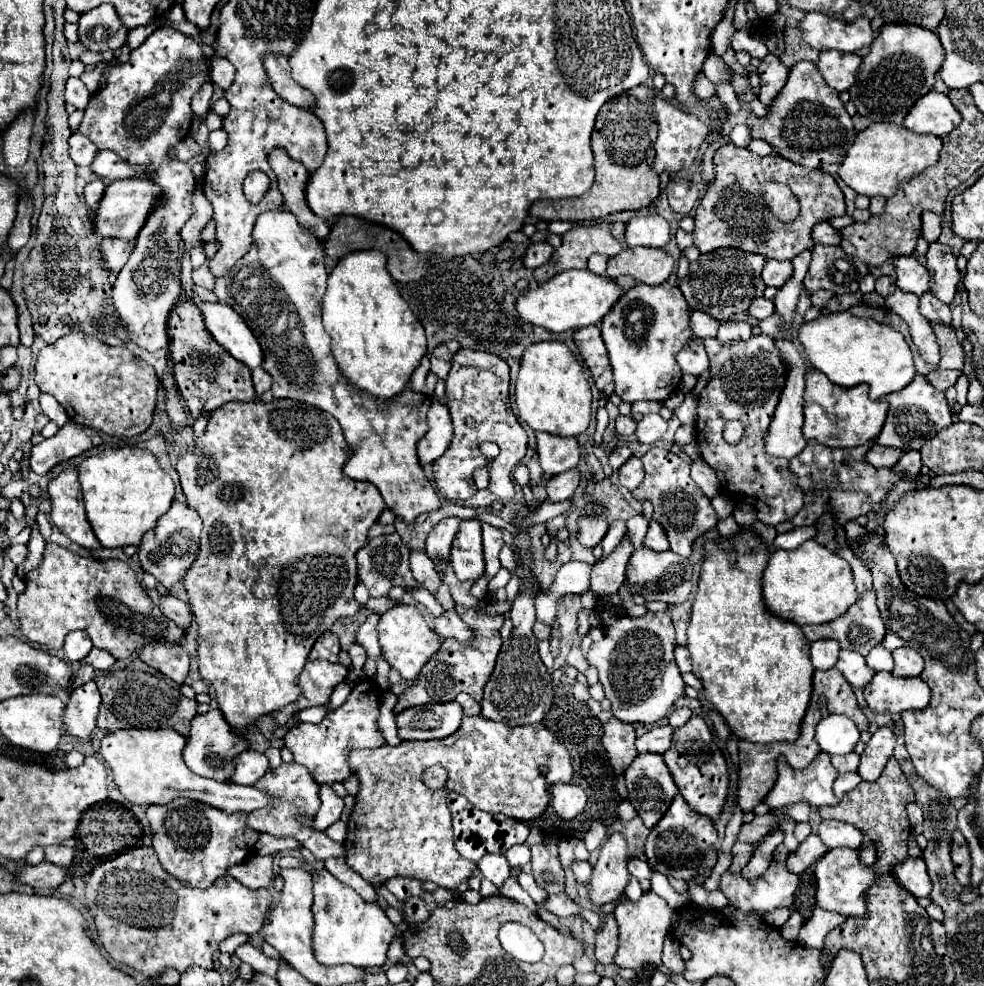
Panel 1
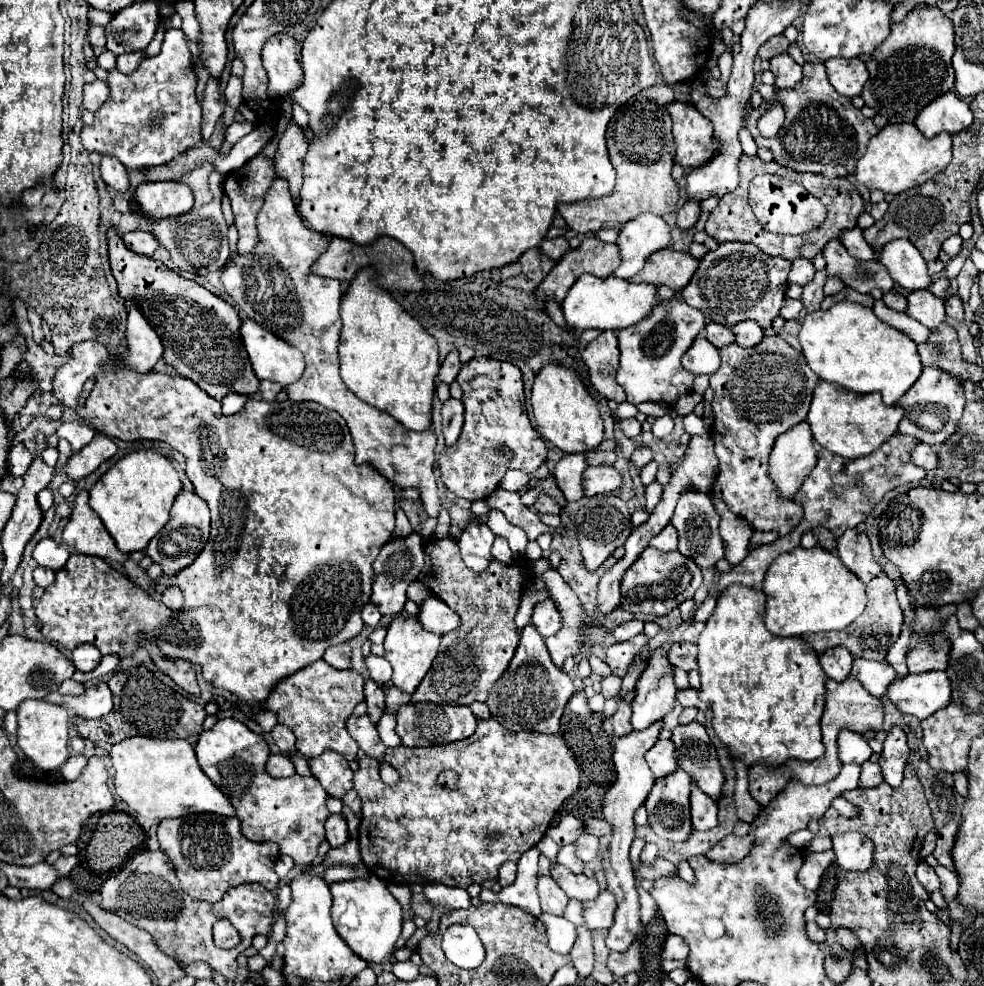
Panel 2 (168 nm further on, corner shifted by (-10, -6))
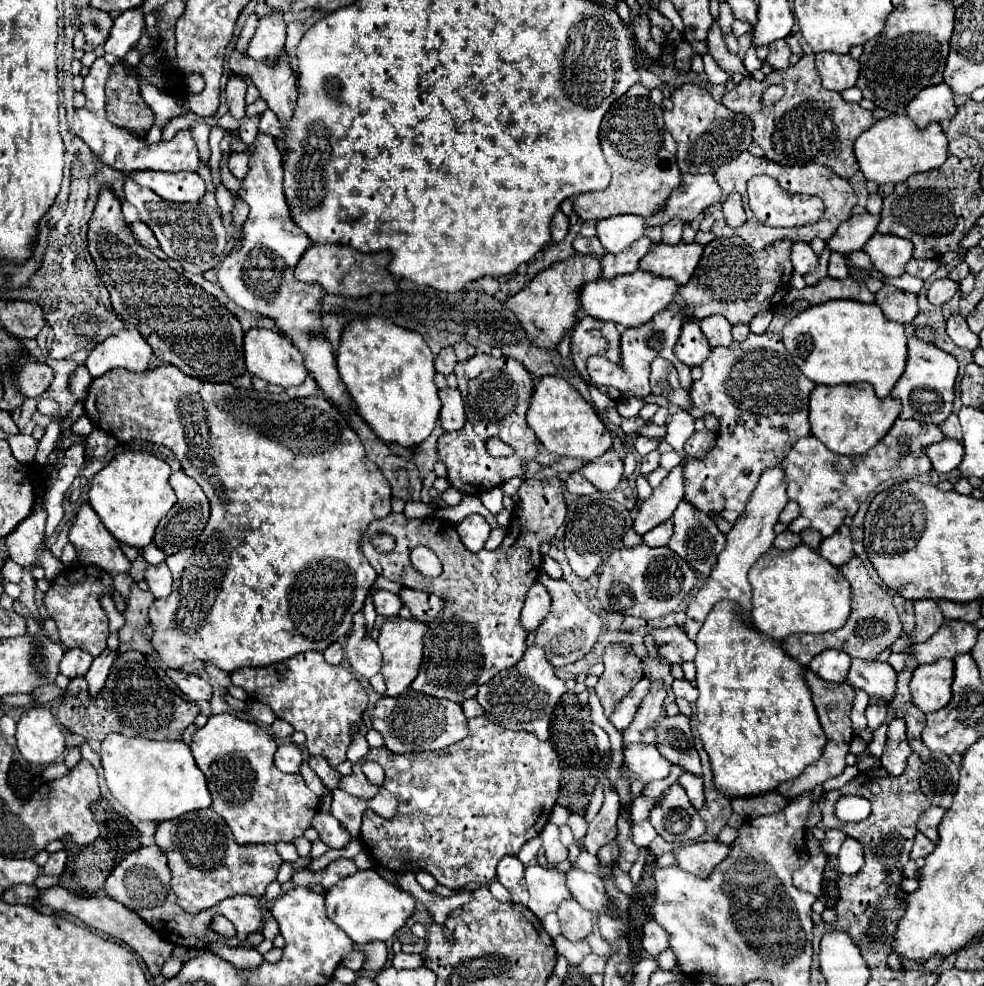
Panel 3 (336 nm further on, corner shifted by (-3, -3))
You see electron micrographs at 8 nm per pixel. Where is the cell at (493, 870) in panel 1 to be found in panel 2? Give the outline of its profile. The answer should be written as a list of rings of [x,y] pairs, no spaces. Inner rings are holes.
[[[506,862],[500,866],[500,872],[498,872],[498,884],[500,886],[508,886],[512,884],[516,878],[516,864],[514,862]]]

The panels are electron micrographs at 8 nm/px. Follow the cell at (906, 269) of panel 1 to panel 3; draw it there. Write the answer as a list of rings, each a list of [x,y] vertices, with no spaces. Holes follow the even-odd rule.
[[[875,233],[863,249],[869,257],[871,263],[887,277],[901,277],[905,273],[907,261],[911,261],[911,251],[913,245],[911,241],[891,235],[891,233]]]

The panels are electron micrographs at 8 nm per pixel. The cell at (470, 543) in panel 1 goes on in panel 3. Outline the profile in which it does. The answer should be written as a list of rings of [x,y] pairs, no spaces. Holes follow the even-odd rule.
[[[469,515],[467,519],[463,519],[457,525],[457,533],[459,533],[459,537],[467,549],[479,551],[479,549],[483,549],[485,541],[489,539],[491,527],[481,515]]]

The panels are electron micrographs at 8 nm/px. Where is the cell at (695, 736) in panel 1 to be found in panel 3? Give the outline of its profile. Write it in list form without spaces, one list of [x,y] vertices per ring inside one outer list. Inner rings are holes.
[[[665,715],[653,725],[657,739],[655,747],[659,753],[673,765],[679,765],[683,771],[691,771],[701,775],[701,761],[699,753],[693,745],[693,733],[689,725],[689,717],[685,715]]]

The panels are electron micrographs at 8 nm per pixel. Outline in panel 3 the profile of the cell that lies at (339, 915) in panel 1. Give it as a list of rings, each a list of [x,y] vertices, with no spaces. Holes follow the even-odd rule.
[[[375,869],[357,871],[341,881],[337,881],[327,891],[327,915],[335,925],[339,925],[353,943],[367,943],[367,941],[387,941],[391,939],[415,913],[415,897],[403,891],[399,885],[385,881]]]

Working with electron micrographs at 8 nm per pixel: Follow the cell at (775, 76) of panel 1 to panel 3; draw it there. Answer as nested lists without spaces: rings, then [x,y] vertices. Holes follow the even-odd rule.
[[[779,39],[779,41],[775,41],[775,43],[769,45],[767,63],[769,63],[773,69],[777,69],[777,71],[787,69],[787,67],[789,67],[789,57],[791,57],[791,49],[789,49],[789,45],[787,45],[785,39]]]

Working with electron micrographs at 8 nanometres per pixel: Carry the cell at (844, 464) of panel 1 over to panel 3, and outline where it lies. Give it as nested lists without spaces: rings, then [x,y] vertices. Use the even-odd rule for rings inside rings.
[[[897,419],[891,431],[867,453],[847,457],[829,451],[815,437],[799,439],[789,455],[781,461],[781,469],[787,479],[789,499],[799,503],[801,515],[789,525],[789,531],[799,533],[807,527],[817,529],[823,537],[835,533],[847,515],[855,515],[859,505],[867,495],[883,481],[893,477],[917,477],[931,471],[931,461],[925,449],[937,441],[943,441],[945,435],[939,425],[921,425],[915,419]]]

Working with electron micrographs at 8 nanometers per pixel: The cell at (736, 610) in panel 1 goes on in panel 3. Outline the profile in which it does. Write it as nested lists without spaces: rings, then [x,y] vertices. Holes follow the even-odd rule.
[[[719,605],[715,613],[707,615],[697,639],[697,731],[703,741],[703,749],[711,759],[715,789],[727,797],[757,797],[775,791],[781,783],[795,779],[805,767],[813,765],[827,743],[825,731],[817,719],[811,691],[807,689],[805,669],[791,661],[779,643],[759,635],[755,629],[747,629],[735,617],[735,605]]]

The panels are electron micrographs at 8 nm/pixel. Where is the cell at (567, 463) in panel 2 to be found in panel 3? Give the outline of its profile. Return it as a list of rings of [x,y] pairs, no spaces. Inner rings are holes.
[[[579,471],[571,473],[569,479],[565,481],[565,485],[567,485],[569,493],[573,493],[573,495],[593,495],[597,491],[597,487],[593,483],[589,483]]]

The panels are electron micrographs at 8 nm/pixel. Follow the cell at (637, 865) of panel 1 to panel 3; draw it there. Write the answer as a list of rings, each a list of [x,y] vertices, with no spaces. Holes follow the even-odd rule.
[[[645,819],[639,825],[633,825],[633,843],[637,847],[649,847],[649,843],[657,837],[657,831],[653,829],[653,825]]]

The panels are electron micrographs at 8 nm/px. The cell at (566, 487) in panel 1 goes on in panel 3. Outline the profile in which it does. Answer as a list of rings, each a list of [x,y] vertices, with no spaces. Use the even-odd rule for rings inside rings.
[[[607,451],[599,461],[593,461],[591,465],[585,465],[579,469],[579,473],[597,485],[599,491],[613,491],[623,475],[623,459],[617,451]]]

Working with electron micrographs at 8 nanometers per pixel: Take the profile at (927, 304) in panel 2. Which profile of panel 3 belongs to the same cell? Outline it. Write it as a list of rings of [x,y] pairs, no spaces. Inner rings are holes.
[[[947,277],[935,281],[935,283],[929,287],[929,301],[931,301],[933,305],[943,305],[943,303],[947,303],[947,301],[959,291],[959,285],[961,285],[961,283],[953,281],[953,279],[947,279]]]

